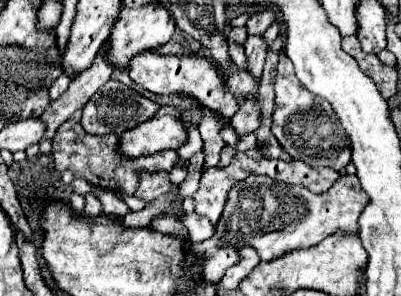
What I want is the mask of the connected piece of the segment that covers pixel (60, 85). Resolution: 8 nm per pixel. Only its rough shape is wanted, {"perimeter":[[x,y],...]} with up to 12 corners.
{"perimeter":[[66,73],[52,83],[50,99],[58,97],[68,89],[70,79]]}

